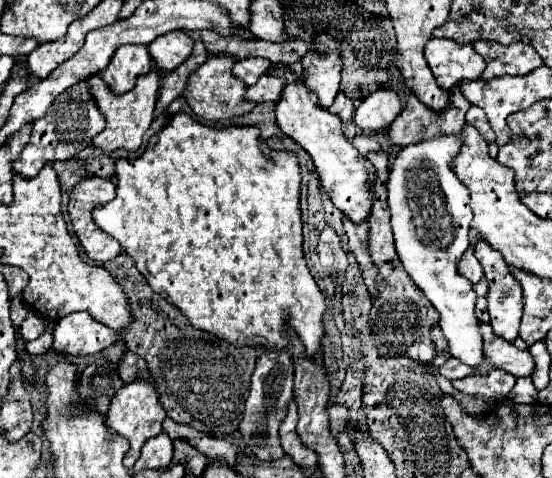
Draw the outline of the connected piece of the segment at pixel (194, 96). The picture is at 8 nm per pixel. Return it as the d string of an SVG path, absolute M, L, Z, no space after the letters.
M219 53L219 55L209 55L209 59L191 75L183 97L187 99L187 103L191 105L193 113L207 119L207 121L221 121L221 119L231 119L237 115L245 115L249 113L255 103L245 99L245 91L247 85L237 79L233 75L233 65L237 63L235 57L227 55L227 53Z

